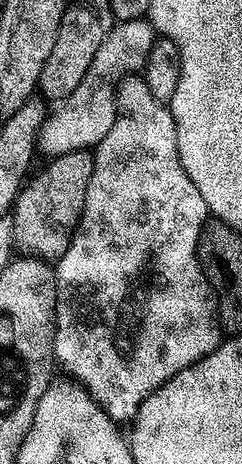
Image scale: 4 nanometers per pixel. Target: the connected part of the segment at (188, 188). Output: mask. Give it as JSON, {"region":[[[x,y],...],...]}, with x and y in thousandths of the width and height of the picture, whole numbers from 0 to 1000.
{"region":[[[545,159],[496,175],[475,198],[475,261],[467,280],[417,297],[417,306],[384,321],[393,356],[384,384],[368,384],[368,409],[351,418],[343,459],[293,502],[269,547],[236,565],[227,599],[236,606],[236,659],[227,662],[227,782],[256,791],[322,834],[421,881],[426,890],[479,909],[554,907],[574,877],[698,815],[748,806],[798,780],[847,772],[913,739],[905,703],[905,657],[888,653],[888,627],[872,621],[839,575],[822,571],[822,515],[839,487],[864,472],[847,444],[847,427],[831,427],[831,409],[798,401],[798,384],[748,358],[748,341],[731,332],[731,272],[702,231],[678,218],[632,211],[632,194],[591,175],[587,162]]]}

